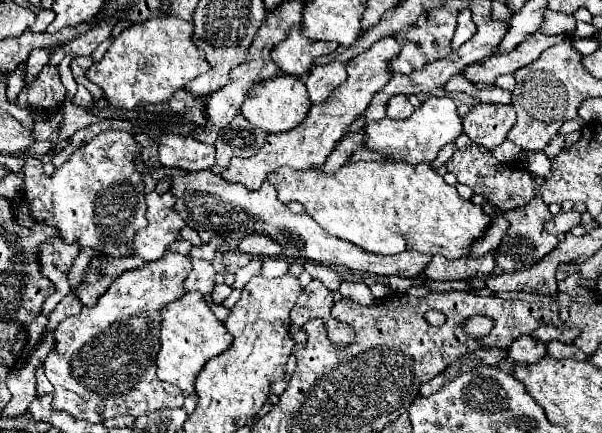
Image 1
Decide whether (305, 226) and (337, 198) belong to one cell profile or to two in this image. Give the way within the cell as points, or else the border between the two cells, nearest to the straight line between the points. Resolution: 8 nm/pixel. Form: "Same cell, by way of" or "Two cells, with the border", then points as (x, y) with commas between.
Two cells, with the border (306, 212), (329, 235), (350, 241), (371, 253), (394, 255)

